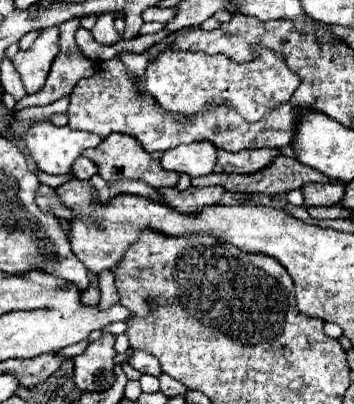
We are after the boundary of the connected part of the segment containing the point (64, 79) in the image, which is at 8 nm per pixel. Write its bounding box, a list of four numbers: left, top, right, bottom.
[16,17,94,109]

